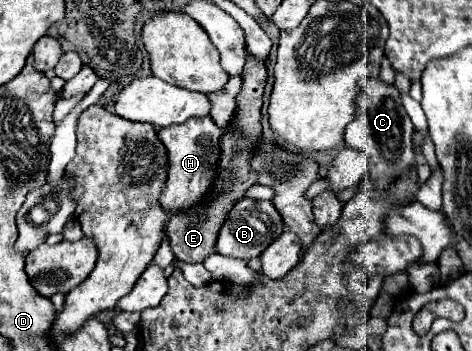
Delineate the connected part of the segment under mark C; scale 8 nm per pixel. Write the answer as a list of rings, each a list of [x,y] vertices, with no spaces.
[[[376,78],[376,80],[368,80],[362,86],[356,100],[356,114],[354,120],[346,126],[344,140],[350,148],[356,148],[370,158],[368,172],[374,178],[374,186],[384,188],[384,184],[388,184],[392,176],[398,176],[400,172],[404,172],[404,168],[408,168],[408,164],[412,164],[414,160],[412,132],[414,126],[402,106],[398,88],[394,84]]]

